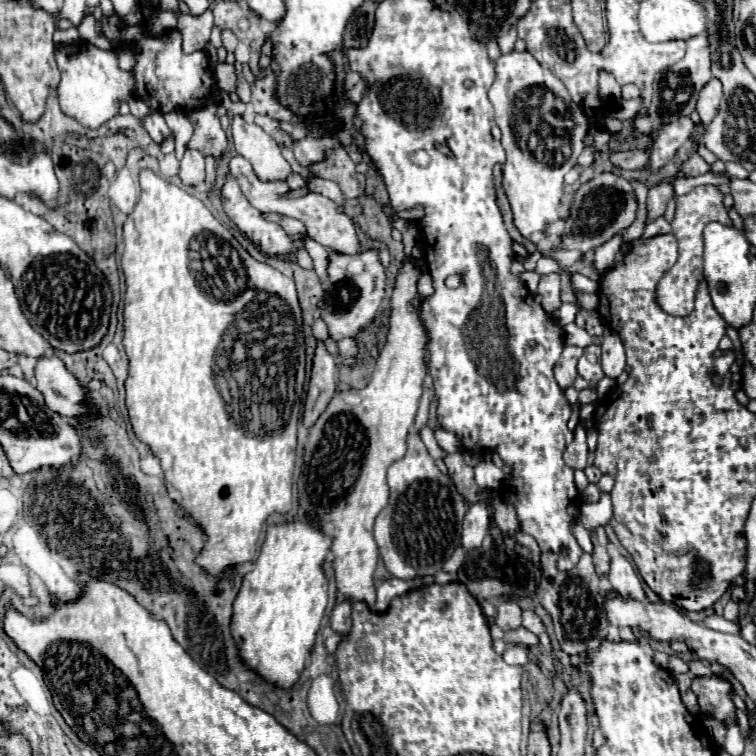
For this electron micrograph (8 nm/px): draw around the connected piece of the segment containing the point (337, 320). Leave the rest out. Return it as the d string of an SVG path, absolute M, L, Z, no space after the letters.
M378 250L360 252L348 258L340 258L340 254L330 254L328 280L330 280L330 284L326 284L328 296L324 298L324 310L320 312L320 318L326 322L330 338L338 344L338 354L342 364L352 366L356 364L356 356L358 356L356 336L364 328L368 328L378 316L384 298L386 270L378 262Z

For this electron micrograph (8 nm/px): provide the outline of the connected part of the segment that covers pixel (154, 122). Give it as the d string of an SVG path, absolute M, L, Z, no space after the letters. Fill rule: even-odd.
M152 112L150 116L146 116L146 118L142 120L142 124L144 124L144 128L148 130L148 134L150 134L150 138L152 138L154 142L162 144L164 140L168 140L170 130L168 130L168 126L166 126L166 122L164 122L164 118L162 118L160 112Z

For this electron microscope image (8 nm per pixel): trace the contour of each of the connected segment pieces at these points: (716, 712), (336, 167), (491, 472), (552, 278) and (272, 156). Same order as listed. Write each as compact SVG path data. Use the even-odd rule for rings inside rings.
M718 674L710 678L694 678L692 692L698 696L698 706L702 714L712 716L726 726L736 722L736 706L732 702L734 686L726 678Z
M336 148L324 162L312 164L310 172L318 178L334 180L340 186L344 198L358 198L364 194L366 178L354 170L354 162L344 148Z
M480 460L474 466L474 474L476 474L476 482L484 488L500 488L502 480L506 478L506 474L500 468L496 468L492 462L486 460Z
M552 272L552 274L542 274L540 276L540 284L536 288L534 300L548 312L552 314L554 310L560 308L560 274Z
M232 116L234 148L244 156L260 180L286 180L292 172L290 164L282 158L276 140L260 126L246 122L242 116Z

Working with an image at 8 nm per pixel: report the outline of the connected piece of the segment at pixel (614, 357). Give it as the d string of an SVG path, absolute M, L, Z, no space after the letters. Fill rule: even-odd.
M610 328L604 330L602 338L604 338L602 340L602 368L608 378L616 380L624 372L624 366L626 366L624 346L622 346L620 336L612 332Z

